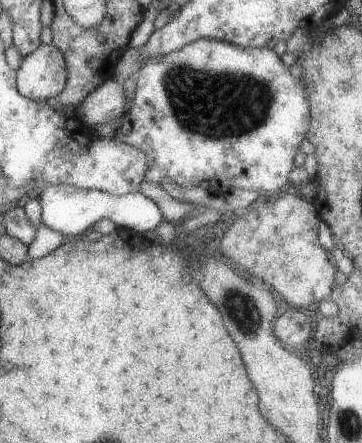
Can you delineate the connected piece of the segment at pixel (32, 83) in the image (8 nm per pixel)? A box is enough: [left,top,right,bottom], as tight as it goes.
[16,43,68,102]

